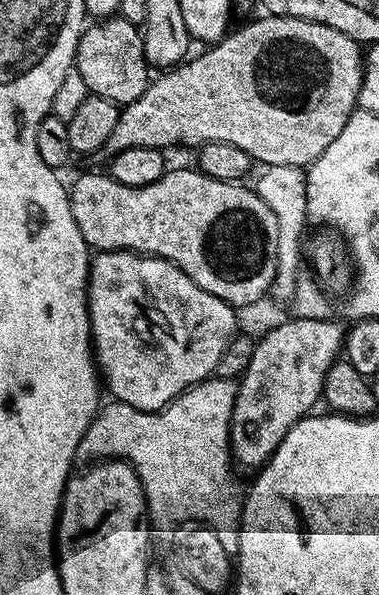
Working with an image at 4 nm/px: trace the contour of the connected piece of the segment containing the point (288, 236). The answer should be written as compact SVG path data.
M268 165L261 172L262 175L255 183L257 194L267 203L267 207L276 217L279 225L279 259L277 260L276 277L271 290L272 297L290 302L297 293L297 281L301 276L301 239L305 225L308 224L307 185L308 174L295 165Z

